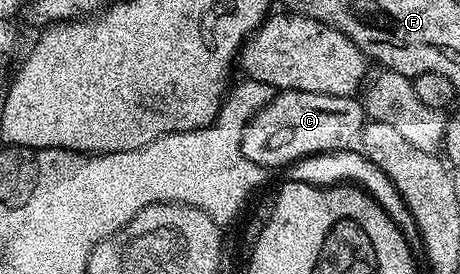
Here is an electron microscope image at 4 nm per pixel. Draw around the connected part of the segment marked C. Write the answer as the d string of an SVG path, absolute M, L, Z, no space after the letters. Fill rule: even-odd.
M280 90L252 117L244 128L242 154L259 168L283 169L306 156L321 152L347 152L355 149L366 123L363 103L351 95L331 96L317 92Z

